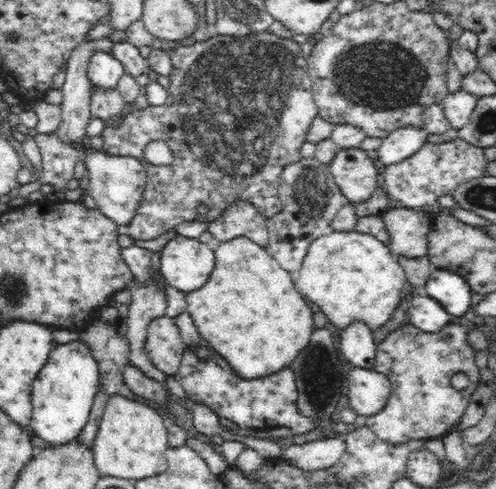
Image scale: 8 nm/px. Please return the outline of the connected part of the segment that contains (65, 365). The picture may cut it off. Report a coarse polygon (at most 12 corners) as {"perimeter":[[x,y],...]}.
{"perimeter":[[59,344],[36,375],[28,426],[64,444],[100,386],[87,344]]}

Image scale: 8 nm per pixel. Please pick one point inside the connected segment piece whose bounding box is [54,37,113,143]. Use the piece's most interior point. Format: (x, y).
(77, 95)

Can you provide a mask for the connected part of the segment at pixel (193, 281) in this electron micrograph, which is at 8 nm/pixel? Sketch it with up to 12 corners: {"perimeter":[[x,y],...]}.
{"perimeter":[[177,236],[162,250],[169,287],[190,293],[215,268],[213,244]]}

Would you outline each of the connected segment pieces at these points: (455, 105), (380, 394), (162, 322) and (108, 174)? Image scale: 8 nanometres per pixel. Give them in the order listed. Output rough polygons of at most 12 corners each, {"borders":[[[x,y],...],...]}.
{"borders":[[[460,88],[443,99],[450,128],[470,122],[478,97]],[[373,369],[348,373],[349,405],[360,416],[379,413],[392,392]],[[168,315],[148,326],[144,350],[173,375],[185,348],[181,323]],[[86,147],[87,191],[124,230],[147,180],[138,159]]]}

